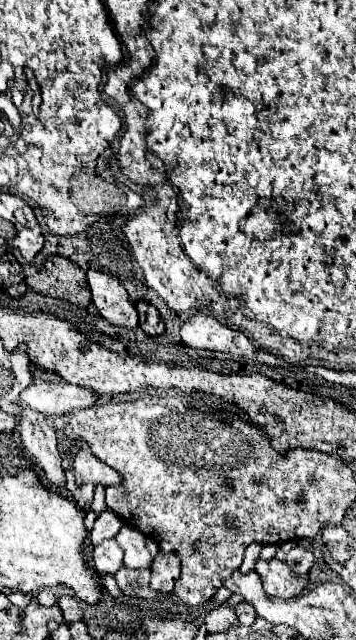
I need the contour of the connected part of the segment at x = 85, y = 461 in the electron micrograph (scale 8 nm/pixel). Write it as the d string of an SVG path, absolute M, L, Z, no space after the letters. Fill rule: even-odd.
M81 447L75 455L75 463L73 463L73 473L75 473L75 481L77 485L83 483L103 483L103 485L119 485L121 477L115 469L109 469L103 461L99 461L89 447Z

